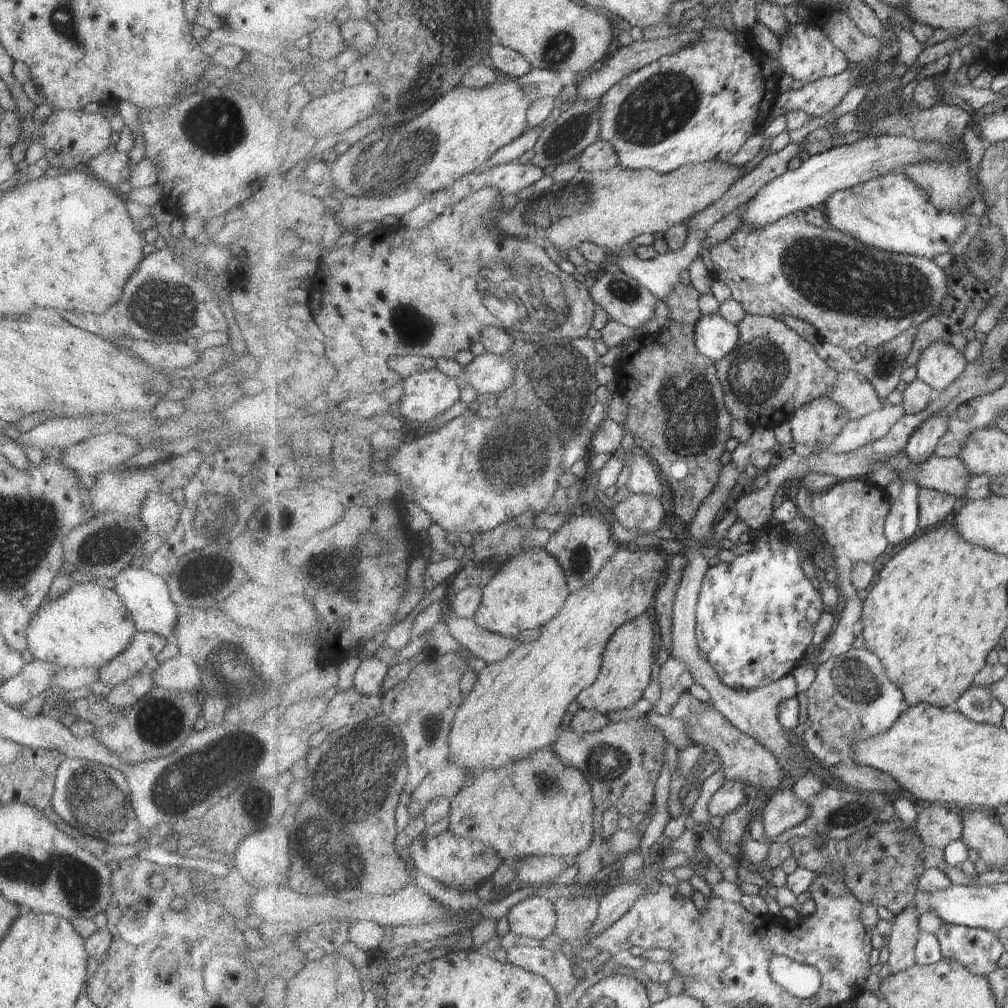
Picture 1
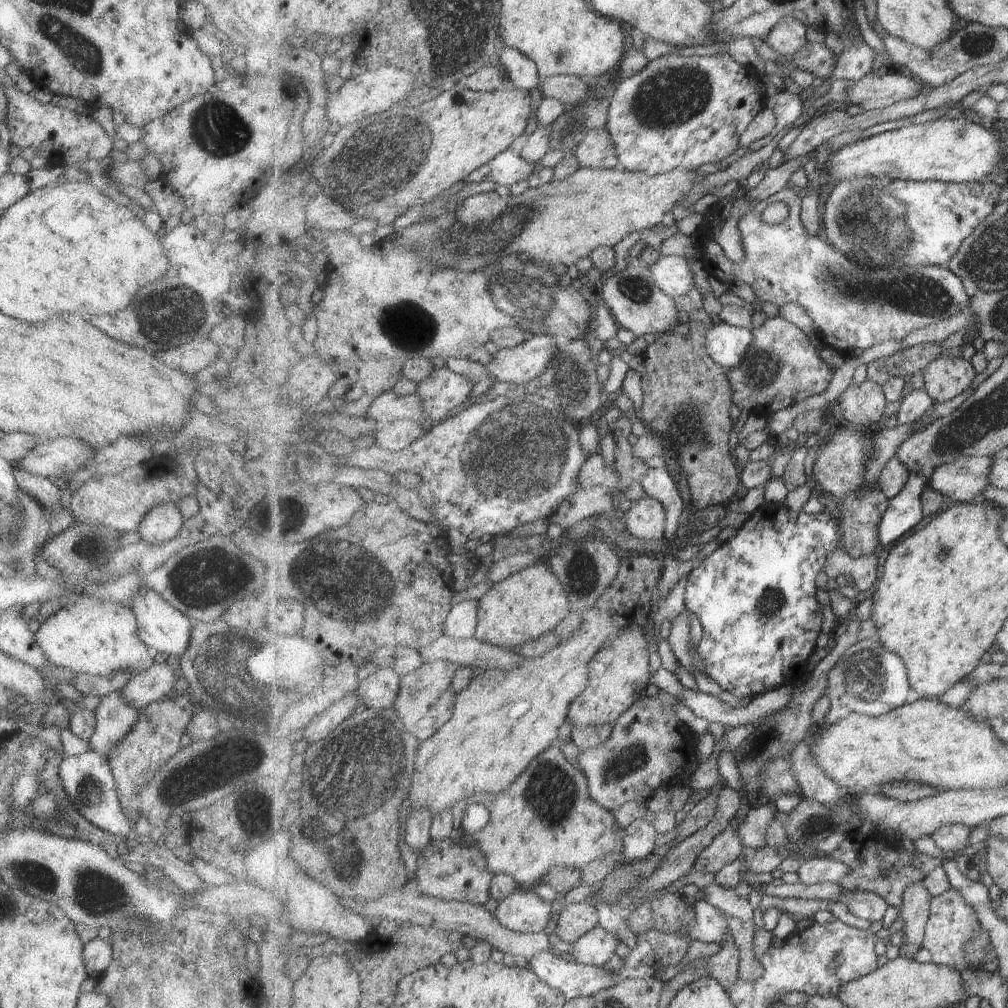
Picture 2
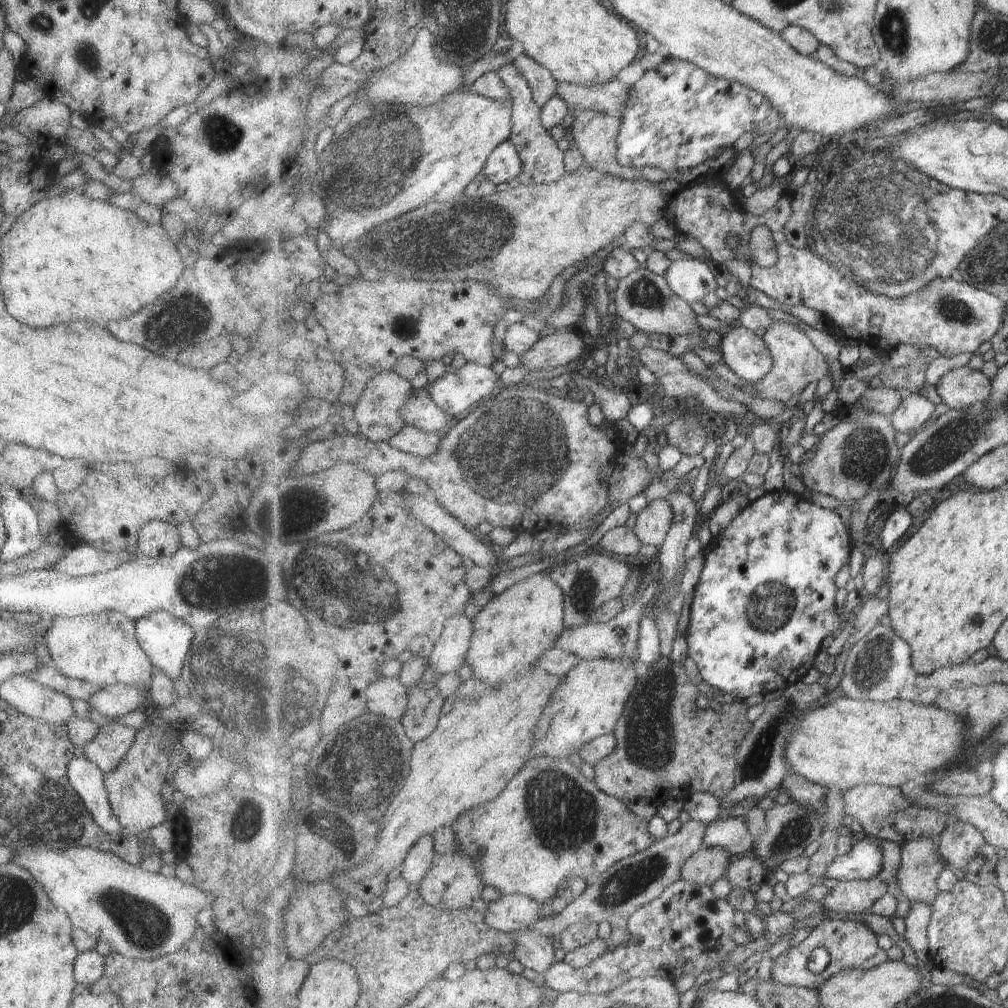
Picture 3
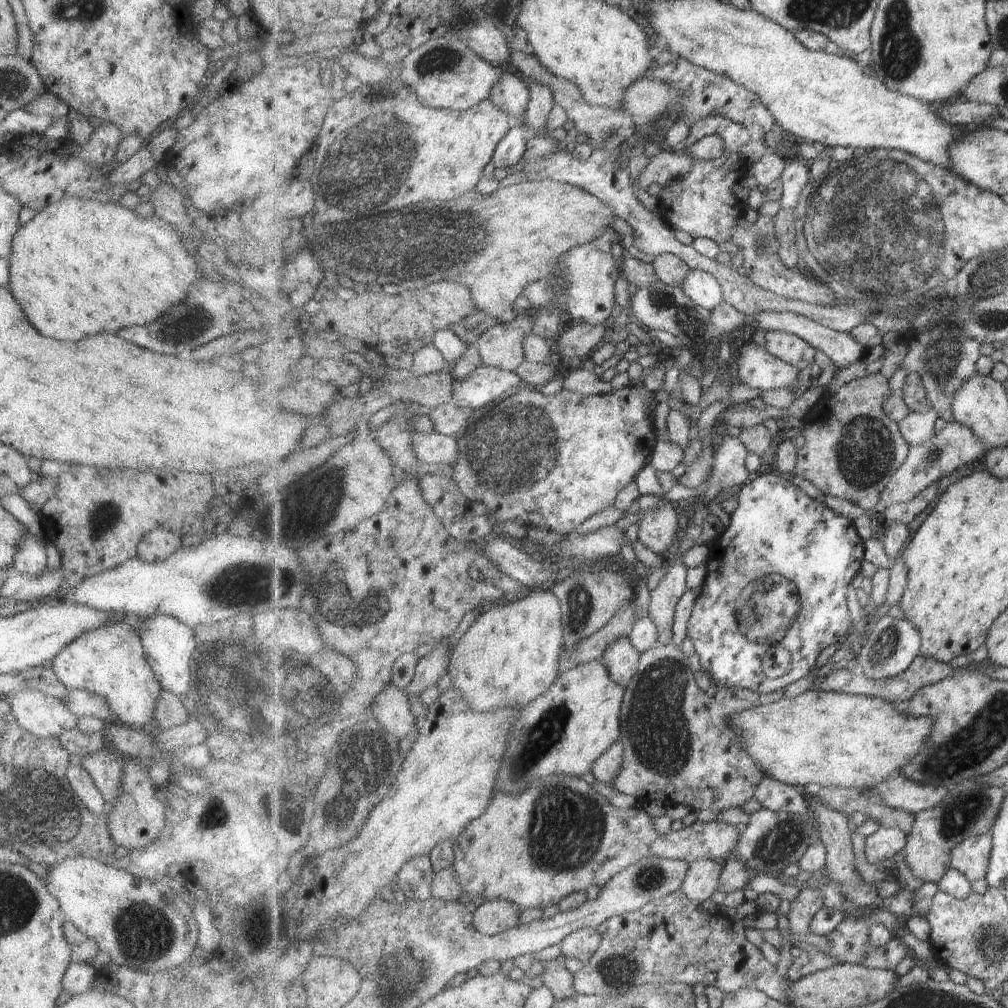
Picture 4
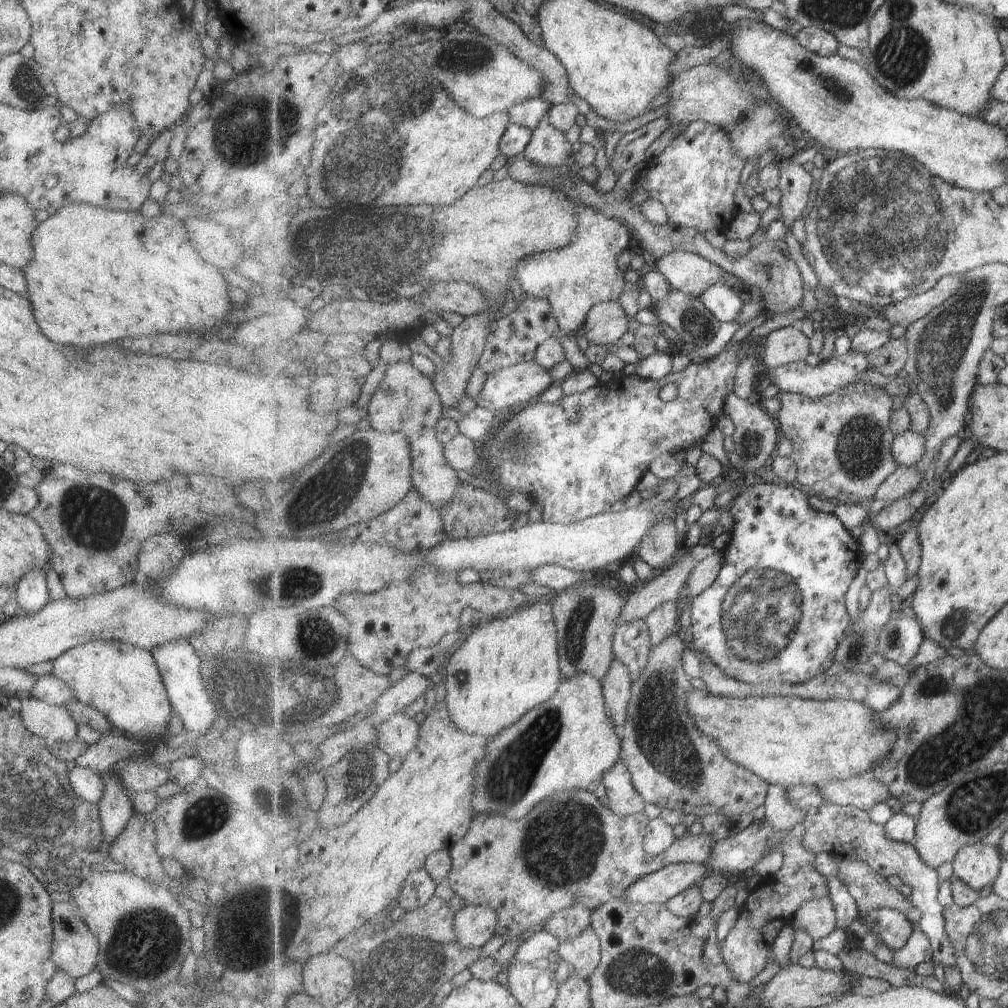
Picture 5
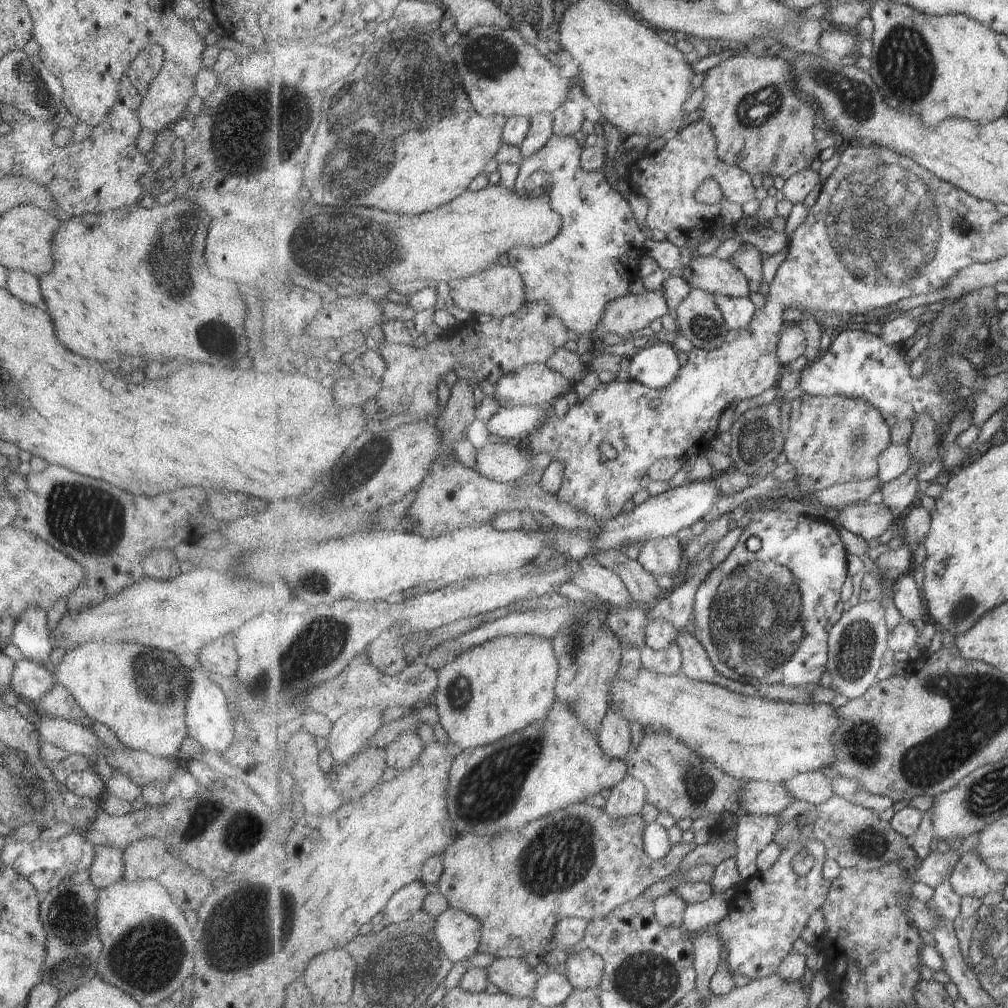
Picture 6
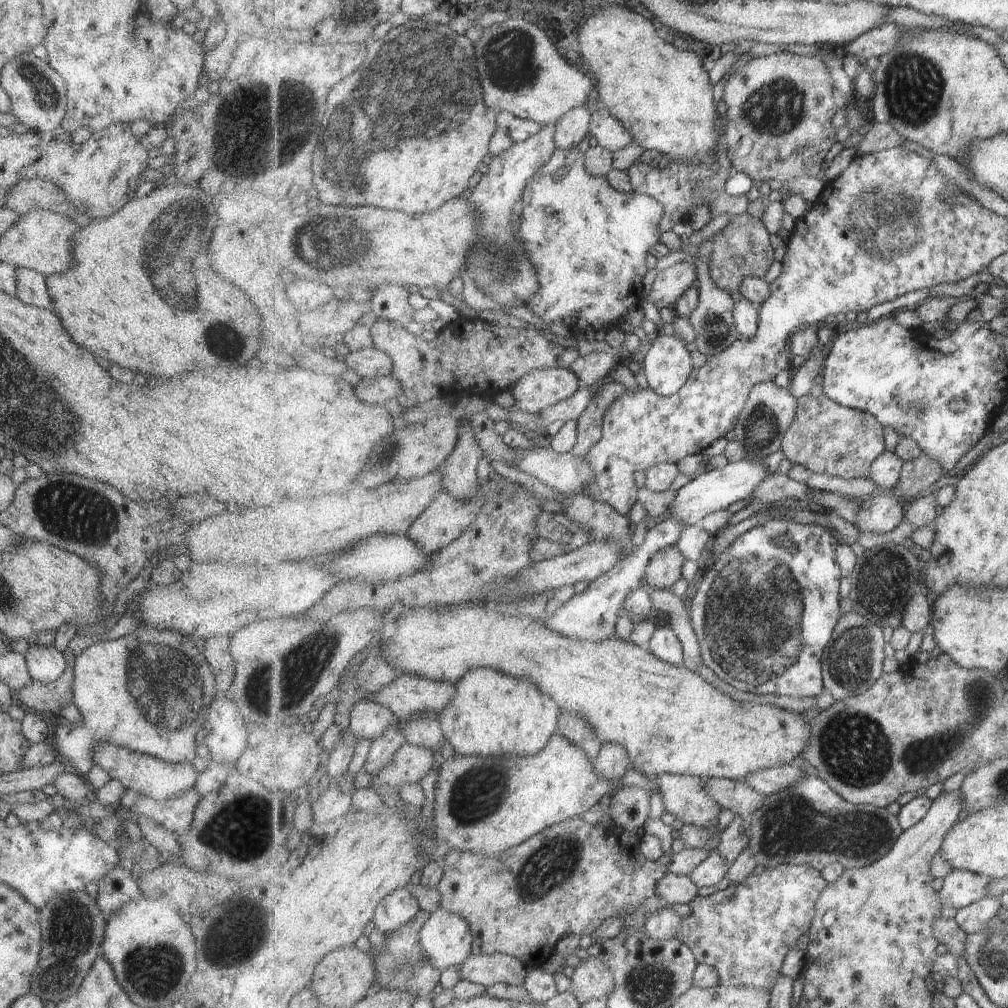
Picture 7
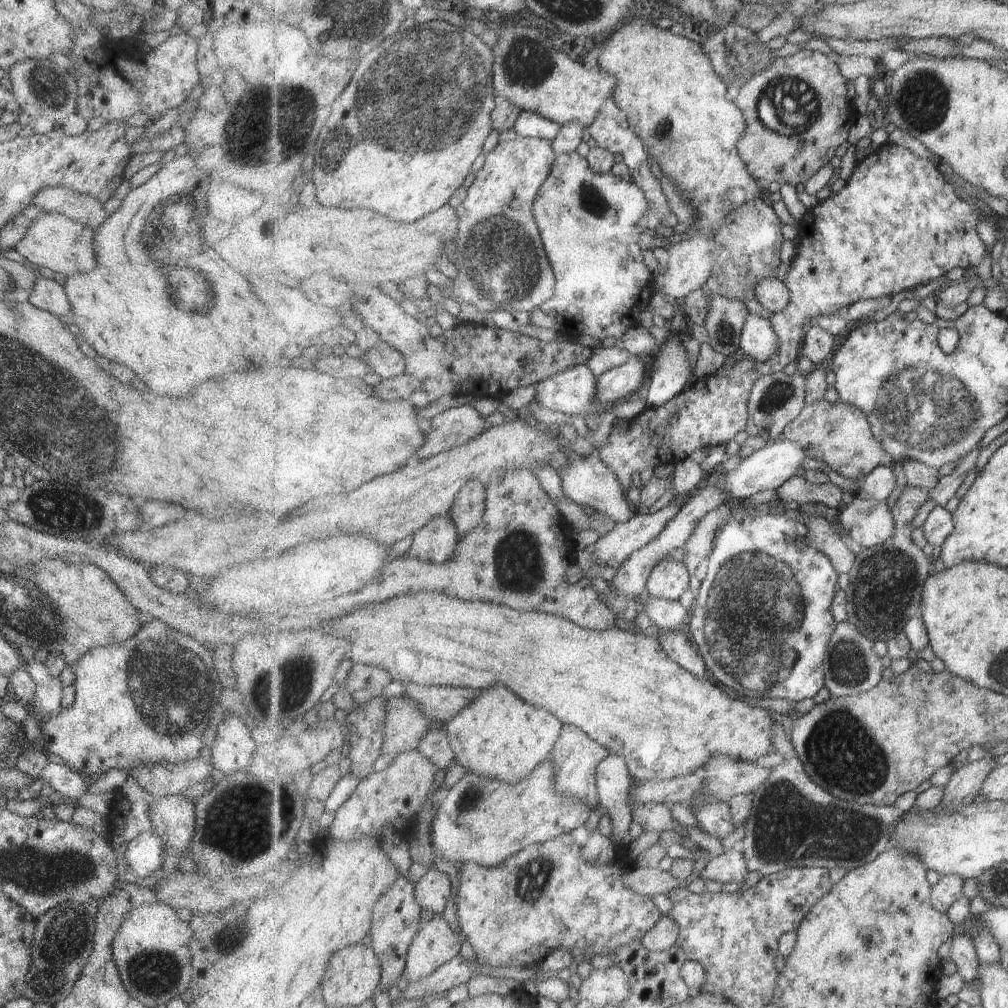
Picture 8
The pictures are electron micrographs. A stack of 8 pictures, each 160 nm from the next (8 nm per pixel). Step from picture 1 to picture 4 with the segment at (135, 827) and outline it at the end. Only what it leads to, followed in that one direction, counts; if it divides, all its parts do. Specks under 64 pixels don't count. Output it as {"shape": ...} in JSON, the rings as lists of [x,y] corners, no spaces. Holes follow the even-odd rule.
{"shape":[[[68,765],[66,777],[74,794],[83,801],[91,814],[100,815],[106,812],[102,794],[96,789],[90,774],[85,769],[80,765]]]}

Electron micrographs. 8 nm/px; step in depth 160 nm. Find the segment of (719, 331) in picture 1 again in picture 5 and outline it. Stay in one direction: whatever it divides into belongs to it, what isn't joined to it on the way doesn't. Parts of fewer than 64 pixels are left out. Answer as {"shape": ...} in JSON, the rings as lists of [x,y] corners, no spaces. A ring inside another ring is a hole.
{"shape":[[[850,349],[842,356],[834,354],[830,359],[819,363],[818,366],[811,366],[805,362],[791,363],[774,369],[767,367],[765,373],[768,374],[773,384],[775,384],[780,391],[801,393],[805,396],[815,398],[827,396],[844,386],[857,383],[855,382],[857,376],[867,369],[871,369],[867,355]]]}

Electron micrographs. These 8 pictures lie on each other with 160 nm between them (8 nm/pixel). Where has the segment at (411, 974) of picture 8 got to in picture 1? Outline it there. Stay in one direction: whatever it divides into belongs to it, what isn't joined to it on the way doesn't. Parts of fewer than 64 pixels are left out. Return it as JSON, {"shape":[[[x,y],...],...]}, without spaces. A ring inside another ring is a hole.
{"shape":[[[531,896],[521,901],[509,910],[506,917],[516,935],[539,941],[555,934],[558,923],[555,904],[541,896]]]}

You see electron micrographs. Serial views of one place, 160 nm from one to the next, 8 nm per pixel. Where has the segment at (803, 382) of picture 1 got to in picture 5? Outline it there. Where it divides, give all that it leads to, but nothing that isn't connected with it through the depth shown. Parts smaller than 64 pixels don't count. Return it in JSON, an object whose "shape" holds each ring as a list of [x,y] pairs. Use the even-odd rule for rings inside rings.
{"shape":[[[798,324],[781,327],[764,338],[763,358],[769,369],[805,362],[809,354],[809,338]]]}

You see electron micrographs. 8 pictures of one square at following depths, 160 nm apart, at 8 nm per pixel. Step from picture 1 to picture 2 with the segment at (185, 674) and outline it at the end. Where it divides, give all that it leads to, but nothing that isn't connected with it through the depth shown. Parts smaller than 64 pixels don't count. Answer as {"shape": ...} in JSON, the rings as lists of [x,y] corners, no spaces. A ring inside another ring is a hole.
{"shape":[[[163,661],[153,663],[141,672],[135,673],[121,686],[119,692],[123,700],[138,711],[150,702],[173,692],[173,684],[175,684],[175,670]]]}

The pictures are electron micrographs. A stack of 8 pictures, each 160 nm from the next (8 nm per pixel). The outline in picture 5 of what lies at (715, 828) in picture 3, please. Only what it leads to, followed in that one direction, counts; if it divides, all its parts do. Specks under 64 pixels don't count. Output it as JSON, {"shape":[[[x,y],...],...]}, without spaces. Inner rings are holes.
{"shape":[[[565,790],[545,802],[541,802],[541,806],[537,806],[537,810],[533,810],[533,814],[529,814],[529,818],[525,820],[511,820],[507,816],[501,816],[501,814],[483,814],[479,816],[477,820],[474,819],[472,827],[468,833],[459,839],[451,850],[453,859],[452,872],[448,876],[447,887],[452,894],[457,894],[466,900],[469,905],[475,906],[490,906],[500,914],[500,925],[497,929],[497,934],[506,936],[507,940],[518,939],[525,937],[528,933],[527,930],[534,930],[533,934],[537,934],[539,931],[545,930],[547,919],[561,909],[573,906],[574,904],[583,904],[591,910],[599,908],[601,905],[608,903],[613,898],[618,899],[626,894],[626,890],[632,887],[634,882],[640,880],[640,878],[646,877],[652,872],[657,872],[659,869],[663,869],[669,865],[676,865],[679,863],[697,863],[697,864],[708,864],[712,850],[714,847],[714,838],[705,832],[701,832],[698,835],[692,834],[686,831],[680,837],[676,837],[674,843],[665,851],[662,855],[649,854],[644,847],[644,836],[648,828],[650,818],[645,813],[637,813],[636,815],[621,816],[618,815],[610,806],[603,806],[599,802],[599,798],[594,793],[589,793],[587,790]]]}

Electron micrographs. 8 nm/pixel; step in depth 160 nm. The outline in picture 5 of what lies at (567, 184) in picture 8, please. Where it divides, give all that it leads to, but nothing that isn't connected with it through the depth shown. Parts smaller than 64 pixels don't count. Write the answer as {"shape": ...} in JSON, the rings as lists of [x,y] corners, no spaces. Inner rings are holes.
{"shape":[[[544,116],[537,129],[533,130],[529,146],[523,152],[523,157],[533,164],[546,167],[561,167],[566,173],[567,158],[571,154],[571,144],[567,136],[552,125],[550,116]],[[573,201],[578,212],[578,234],[569,246],[525,257],[518,266],[518,282],[524,296],[547,299],[563,334],[581,334],[589,311],[599,303],[617,302],[630,284],[619,270],[617,258],[629,250],[630,228],[606,214]]]}

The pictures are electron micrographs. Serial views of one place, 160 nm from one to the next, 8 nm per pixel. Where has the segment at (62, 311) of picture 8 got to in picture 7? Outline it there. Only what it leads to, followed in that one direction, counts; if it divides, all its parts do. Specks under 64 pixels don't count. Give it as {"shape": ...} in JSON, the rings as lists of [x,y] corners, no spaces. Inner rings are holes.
{"shape":[[[16,267],[16,297],[21,302],[53,311],[45,277],[33,269]]]}

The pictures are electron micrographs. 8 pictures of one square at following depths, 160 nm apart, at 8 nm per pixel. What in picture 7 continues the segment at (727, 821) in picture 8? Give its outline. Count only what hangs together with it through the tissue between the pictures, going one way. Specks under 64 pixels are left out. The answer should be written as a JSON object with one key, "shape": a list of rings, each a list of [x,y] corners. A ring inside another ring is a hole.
{"shape":[[[663,773],[655,776],[664,808],[684,825],[710,827],[719,822],[722,806],[708,793],[704,779]]]}

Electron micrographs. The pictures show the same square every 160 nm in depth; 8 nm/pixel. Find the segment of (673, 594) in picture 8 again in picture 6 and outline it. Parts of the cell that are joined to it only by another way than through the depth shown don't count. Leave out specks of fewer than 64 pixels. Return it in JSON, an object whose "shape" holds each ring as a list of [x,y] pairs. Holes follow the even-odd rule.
{"shape":[[[673,535],[646,542],[641,546],[637,560],[656,577],[677,576],[683,568],[683,550],[679,538]]]}

